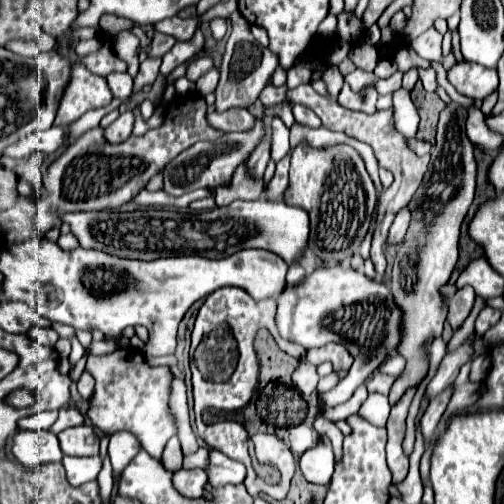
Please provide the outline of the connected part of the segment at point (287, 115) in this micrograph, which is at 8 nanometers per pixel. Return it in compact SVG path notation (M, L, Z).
M280 102L280 104L276 104L276 106L264 106L264 116L268 116L268 118L278 116L288 128L292 128L292 124L294 124L292 106L290 106L288 102Z

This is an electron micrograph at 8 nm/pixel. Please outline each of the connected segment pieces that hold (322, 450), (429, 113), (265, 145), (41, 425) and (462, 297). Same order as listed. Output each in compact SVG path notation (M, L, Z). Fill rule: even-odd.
M322 436L320 442L306 450L300 458L300 470L304 472L304 478L312 484L328 484L334 472L334 452L330 438Z
M416 82L414 90L412 90L412 102L416 104L418 114L420 114L420 128L418 128L416 138L418 138L418 140L434 142L438 116L440 116L442 108L444 108L446 104L440 100L438 94L426 92L426 90L422 88L422 82ZM418 84L420 84L420 88L418 88Z
M266 136L266 138L262 140L262 144L260 144L260 146L252 152L252 156L248 158L248 162L246 162L246 172L248 172L252 178L256 178L256 180L262 178L268 160L270 160L270 138Z
M40 412L40 414L32 414L18 420L18 428L22 430L48 430L50 424L54 424L56 420L56 412Z
M464 286L456 292L456 296L450 298L450 310L448 310L448 322L452 330L458 330L460 324L468 318L472 306L474 306L474 290L470 286Z

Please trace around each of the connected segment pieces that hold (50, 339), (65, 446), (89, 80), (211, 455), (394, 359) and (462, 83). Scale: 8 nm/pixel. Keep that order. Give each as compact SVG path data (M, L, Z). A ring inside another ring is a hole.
M34 326L27 332L27 334L30 338L34 338L34 340L40 342L40 344L51 347L54 347L59 339L57 332L52 327L44 328Z
M76 426L66 428L58 434L60 448L66 456L96 456L98 454L98 436L94 434L92 426Z
M62 48L60 54L68 56L72 60L74 68L72 68L70 84L60 100L60 108L58 108L54 126L68 126L74 120L78 120L84 112L108 106L112 102L112 92L102 76L94 76L78 62L80 56L70 54L66 48Z
M216 448L208 450L208 466L206 466L208 486L220 488L226 484L242 484L246 478L246 468L242 462L228 458L226 454L218 452Z
M397 352L389 354L385 361L379 367L382 373L399 376L406 365L405 359Z
M466 60L454 62L454 66L446 72L446 78L460 94L476 100L484 100L490 92L498 88L496 68L482 68Z

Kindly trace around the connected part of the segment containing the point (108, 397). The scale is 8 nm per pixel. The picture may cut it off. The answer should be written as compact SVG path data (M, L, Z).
M118 348L116 352L104 356L90 354L86 360L86 372L90 372L96 380L96 390L88 408L88 418L92 424L108 434L116 430L132 432L140 440L142 448L160 460L166 442L176 434L174 420L168 410L170 368L152 368L146 364L142 352L134 348Z

